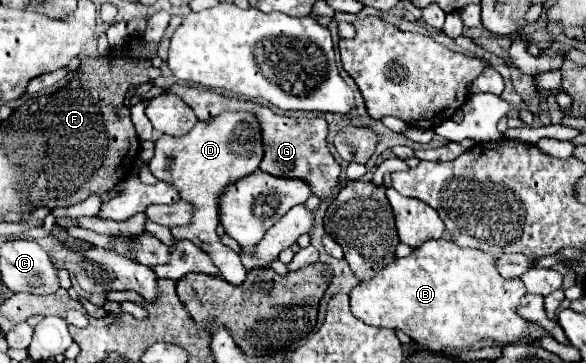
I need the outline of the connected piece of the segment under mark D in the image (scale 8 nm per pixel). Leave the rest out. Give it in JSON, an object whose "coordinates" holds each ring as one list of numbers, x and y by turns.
{"coordinates":[[238,111,238,113,222,113,206,123,198,121,196,127,182,137,164,135,162,139,156,141,156,153,150,161,150,173,174,185,180,191,180,197,190,201,194,207,192,221,184,227,172,229,174,239,178,241,188,239,194,245,198,245,216,263,220,275,232,285,240,285,246,279,246,269,240,261,240,255,228,249,216,233,216,225,220,223,218,203,220,195,224,193,224,187,234,185,240,177,252,175,258,169,262,157,264,157,264,145,262,145,262,131,258,117,248,111]]}

